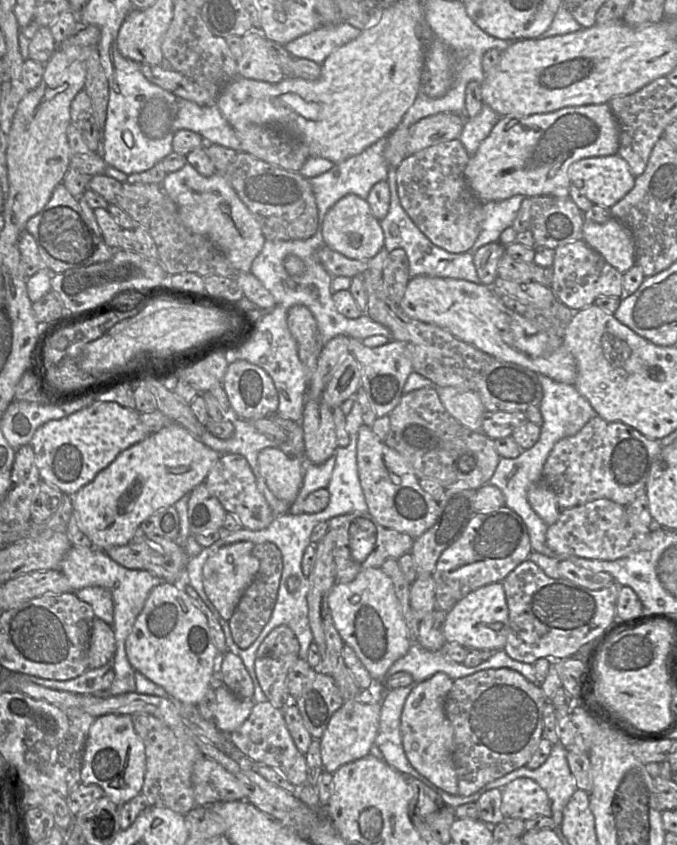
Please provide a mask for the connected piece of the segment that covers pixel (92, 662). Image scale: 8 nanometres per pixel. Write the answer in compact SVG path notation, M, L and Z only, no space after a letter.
M97 617L94 618L87 651L89 670L96 669L111 661L115 651L116 641L112 625L106 624Z

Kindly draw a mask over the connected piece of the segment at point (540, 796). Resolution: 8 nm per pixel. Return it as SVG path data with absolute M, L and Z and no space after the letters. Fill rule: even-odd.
M526 777L517 778L501 790L501 812L504 818L518 818L526 821L539 816L552 816L549 797L534 780Z

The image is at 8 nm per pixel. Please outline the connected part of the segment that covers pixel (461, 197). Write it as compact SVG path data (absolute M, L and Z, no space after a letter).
M455 138L408 155L395 168L401 206L433 244L451 253L470 251L487 212L488 202L475 196L464 175L470 157L463 143Z

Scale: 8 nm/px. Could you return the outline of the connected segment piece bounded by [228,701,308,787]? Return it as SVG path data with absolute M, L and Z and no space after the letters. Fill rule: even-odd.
M270 702L256 703L249 717L233 732L228 734L229 741L253 762L272 767L282 773L294 786L307 783L307 764L287 728L281 709Z

